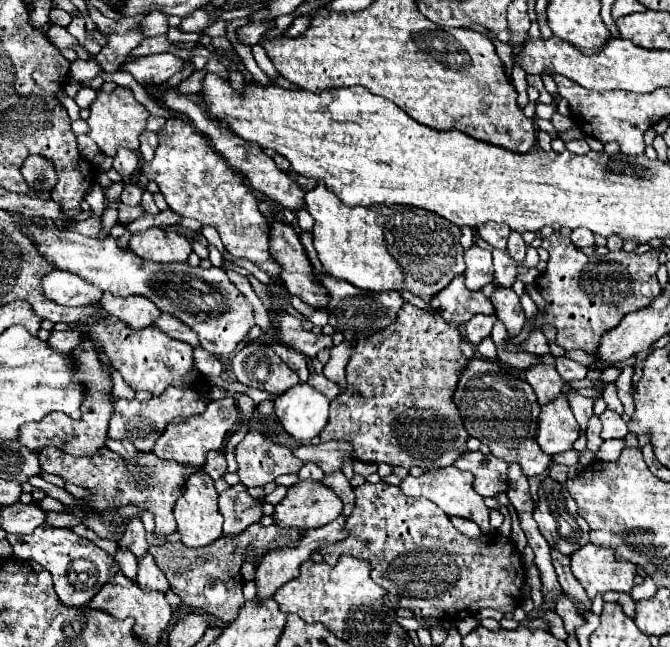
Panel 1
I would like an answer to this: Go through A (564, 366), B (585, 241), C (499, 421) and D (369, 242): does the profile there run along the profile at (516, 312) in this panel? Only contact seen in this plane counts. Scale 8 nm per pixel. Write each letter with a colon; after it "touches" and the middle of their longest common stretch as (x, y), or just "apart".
A: apart
B: apart
C: apart
D: apart

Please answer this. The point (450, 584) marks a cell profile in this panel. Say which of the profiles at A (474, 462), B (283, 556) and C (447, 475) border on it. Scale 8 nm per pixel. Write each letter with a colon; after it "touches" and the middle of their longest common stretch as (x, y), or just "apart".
A: apart
B: touches (342, 539)
C: touches (424, 498)

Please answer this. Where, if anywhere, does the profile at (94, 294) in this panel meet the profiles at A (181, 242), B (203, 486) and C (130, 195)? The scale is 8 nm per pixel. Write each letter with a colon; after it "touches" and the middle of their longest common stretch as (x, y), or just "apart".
A: touches (153, 260)
B: apart
C: apart

